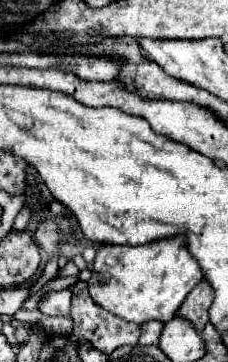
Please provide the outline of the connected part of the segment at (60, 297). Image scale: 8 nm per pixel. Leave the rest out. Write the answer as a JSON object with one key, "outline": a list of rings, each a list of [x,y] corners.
{"outline":[[[69,289],[45,293],[45,297],[39,299],[39,303],[37,303],[37,309],[45,315],[69,315],[69,307],[71,307],[71,291]]]}

